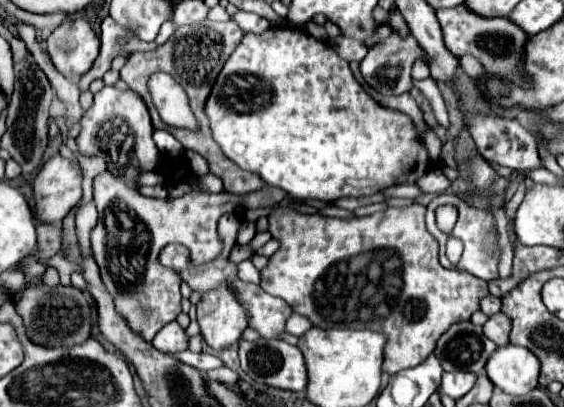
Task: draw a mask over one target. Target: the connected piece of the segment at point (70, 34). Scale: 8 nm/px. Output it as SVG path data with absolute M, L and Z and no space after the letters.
M85 19L61 23L47 37L47 53L65 77L87 73L99 53L99 37Z

